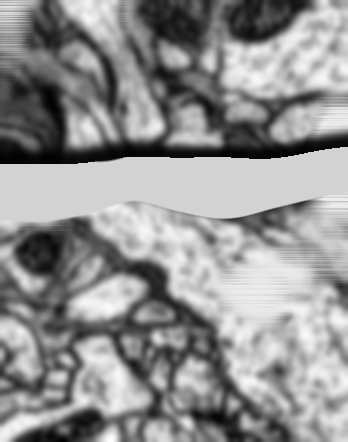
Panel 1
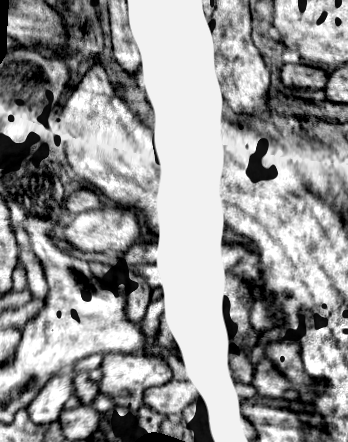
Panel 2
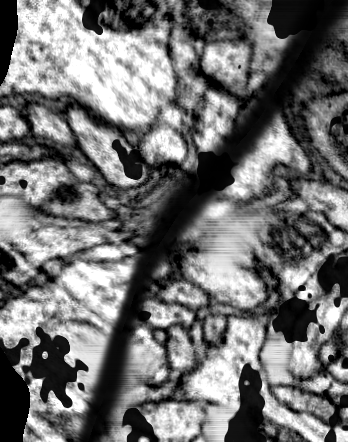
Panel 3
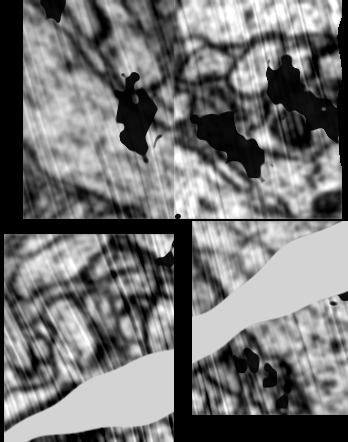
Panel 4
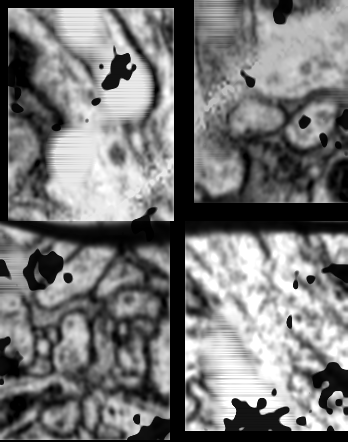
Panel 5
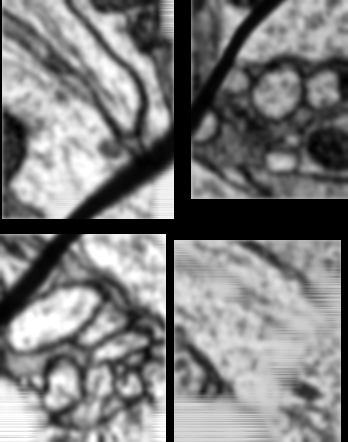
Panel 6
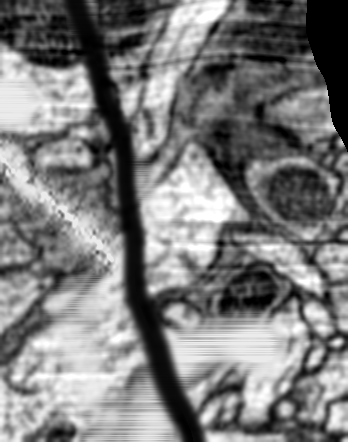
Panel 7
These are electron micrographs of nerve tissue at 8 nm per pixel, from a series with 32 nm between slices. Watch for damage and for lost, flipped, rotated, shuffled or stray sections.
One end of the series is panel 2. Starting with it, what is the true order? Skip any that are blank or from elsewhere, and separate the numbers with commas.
2, 7, 3, 1, 4, 5, 6

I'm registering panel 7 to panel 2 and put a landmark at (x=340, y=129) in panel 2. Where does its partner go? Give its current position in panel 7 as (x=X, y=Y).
(x=46, y=238)

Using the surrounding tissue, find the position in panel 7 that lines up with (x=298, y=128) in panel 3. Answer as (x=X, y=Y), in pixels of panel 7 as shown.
(x=245, y=189)

